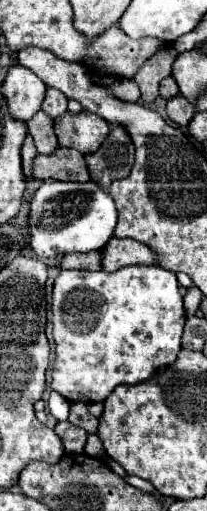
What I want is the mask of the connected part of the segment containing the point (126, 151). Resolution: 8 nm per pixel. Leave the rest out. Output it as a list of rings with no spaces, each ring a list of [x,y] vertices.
[[[112,125],[110,135],[94,155],[86,155],[92,181],[110,189],[114,179],[124,179],[134,165],[134,143],[122,125]]]

